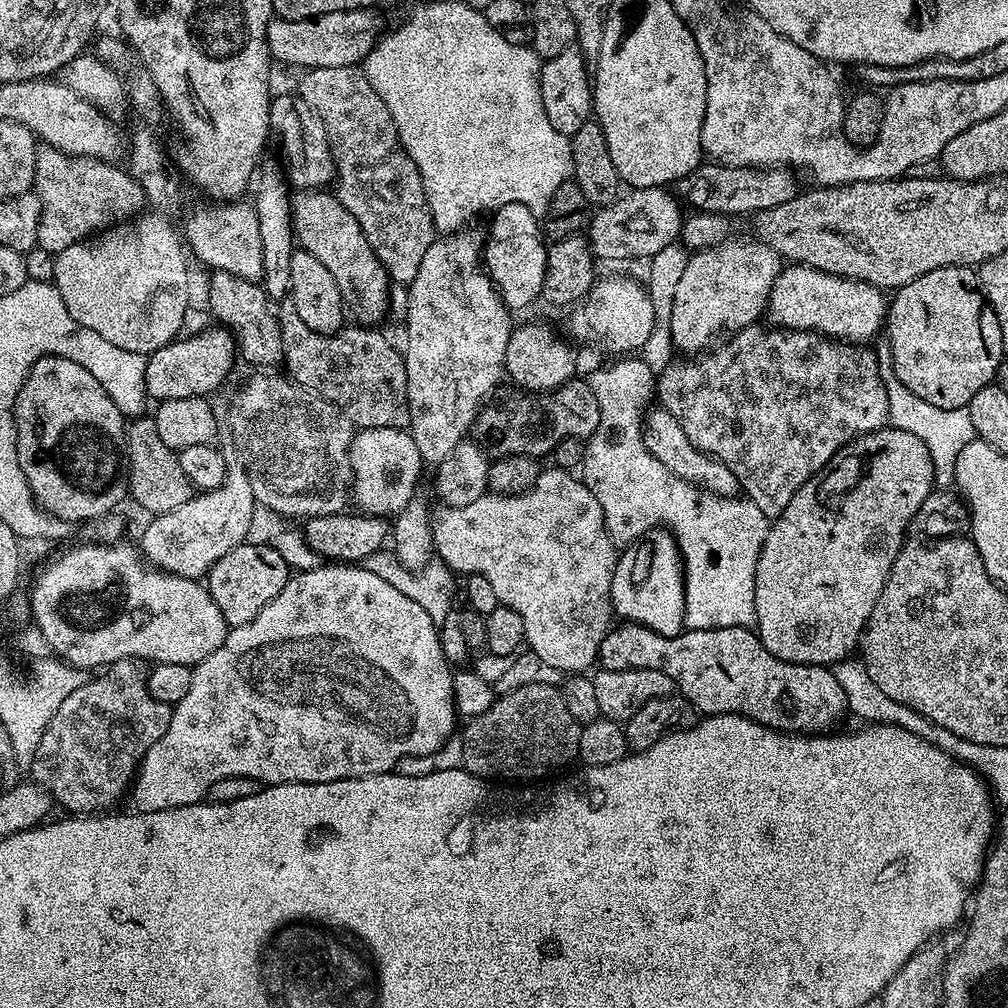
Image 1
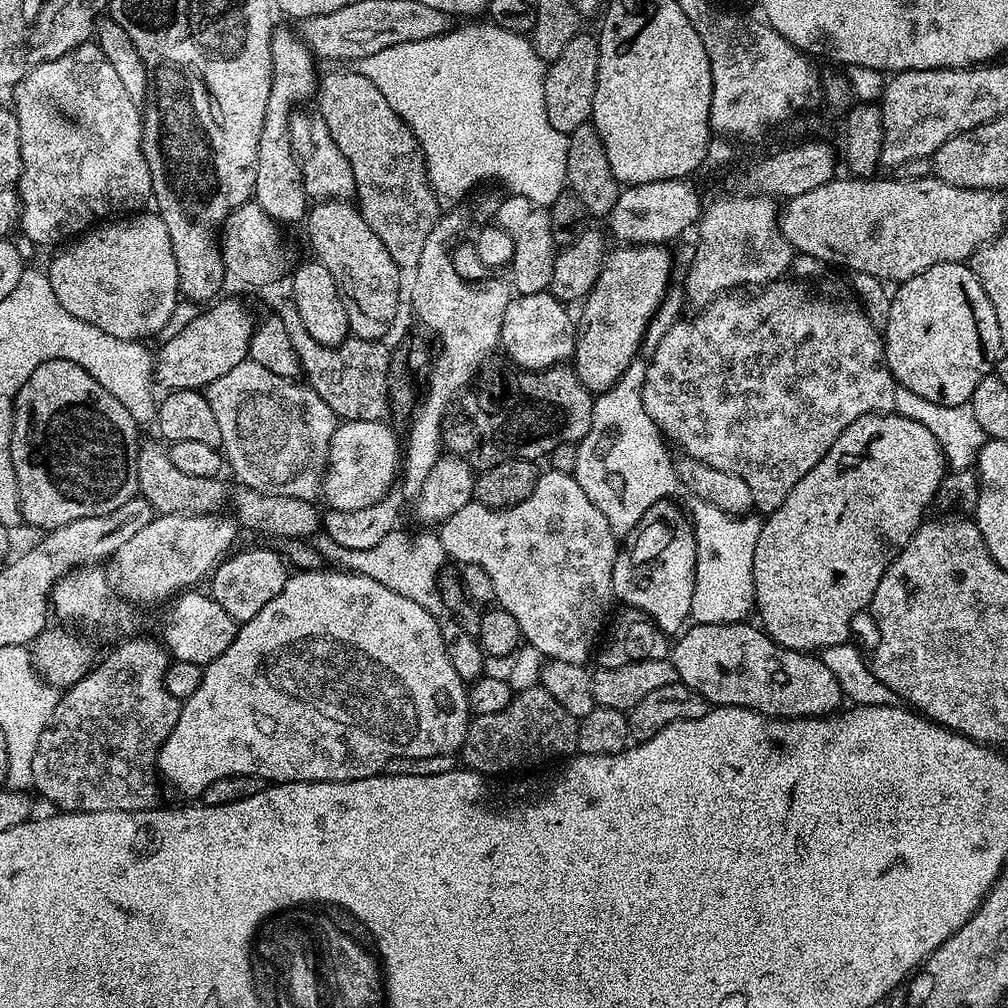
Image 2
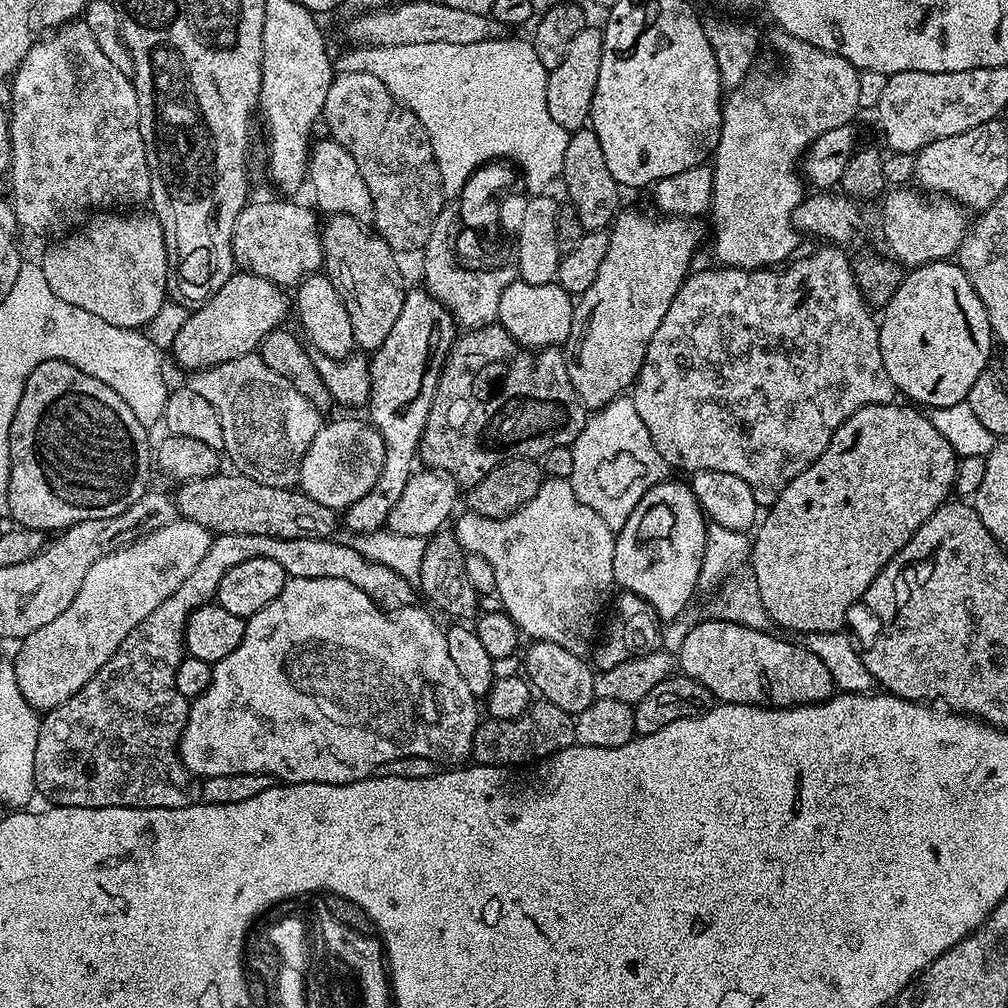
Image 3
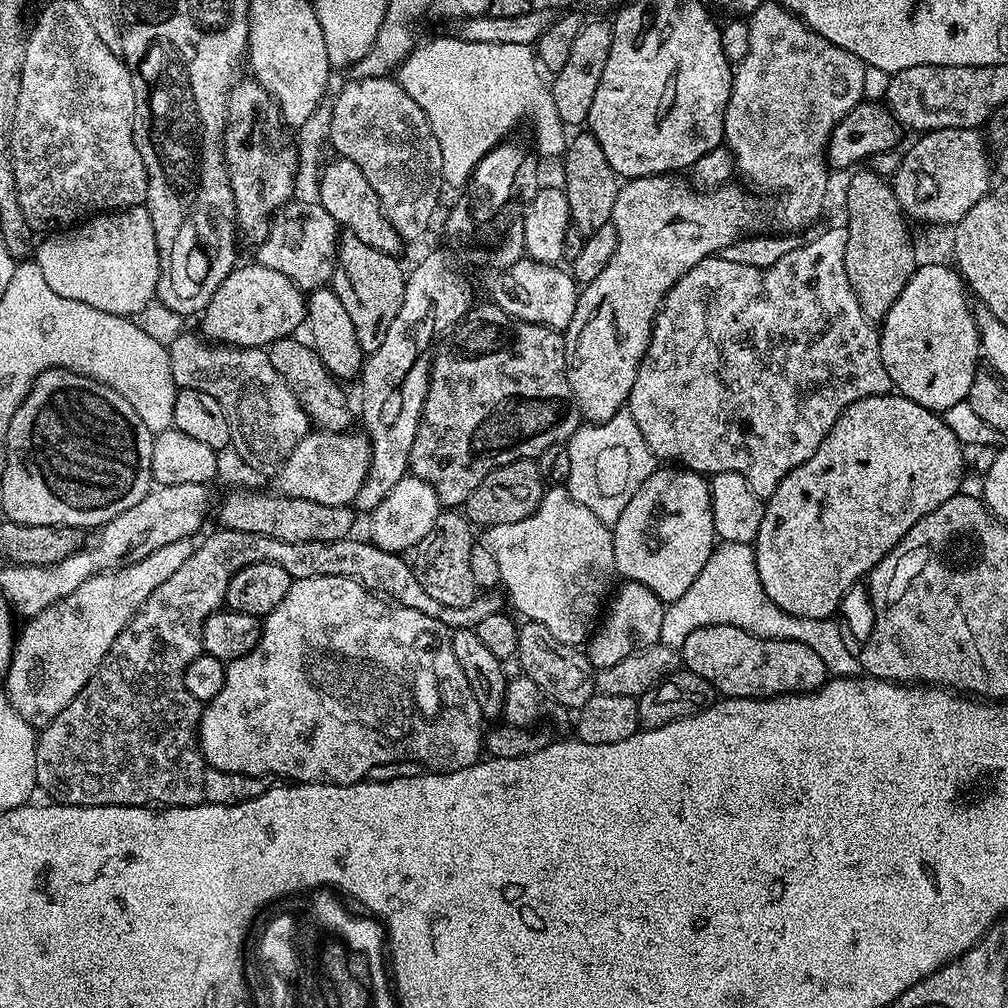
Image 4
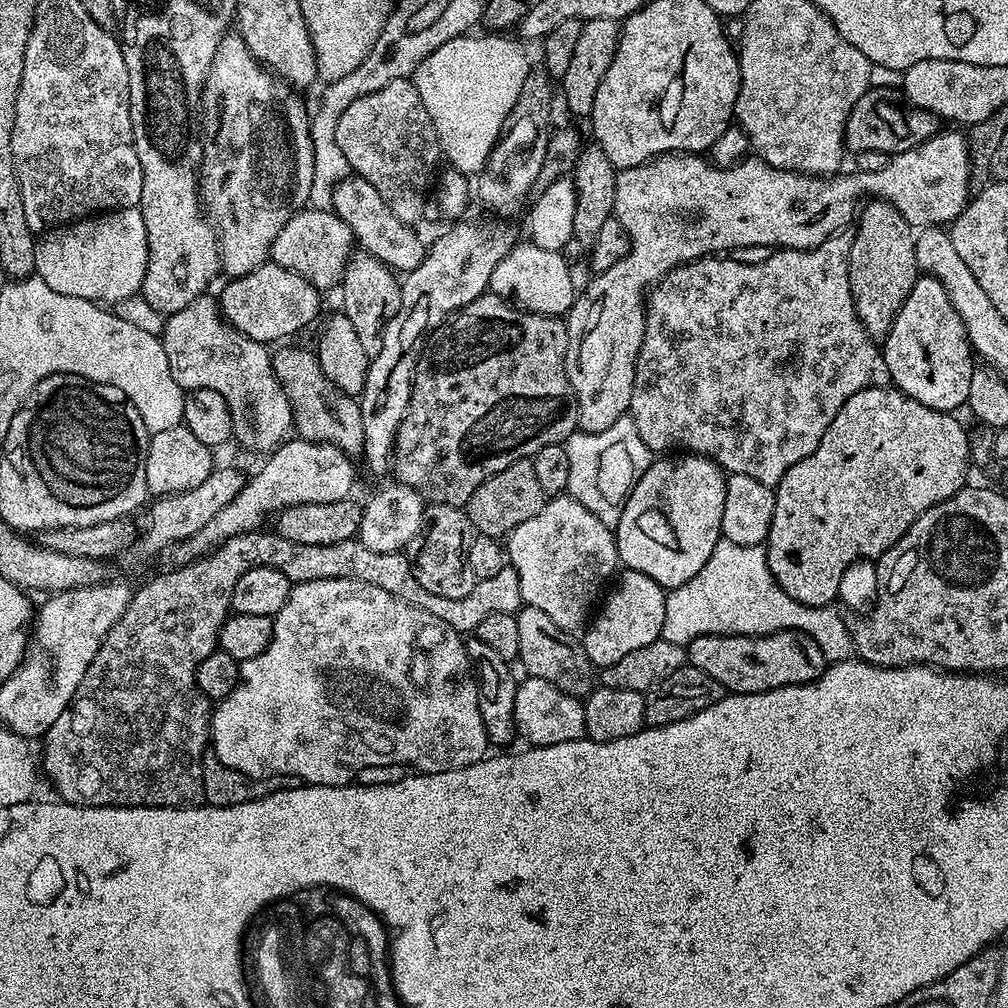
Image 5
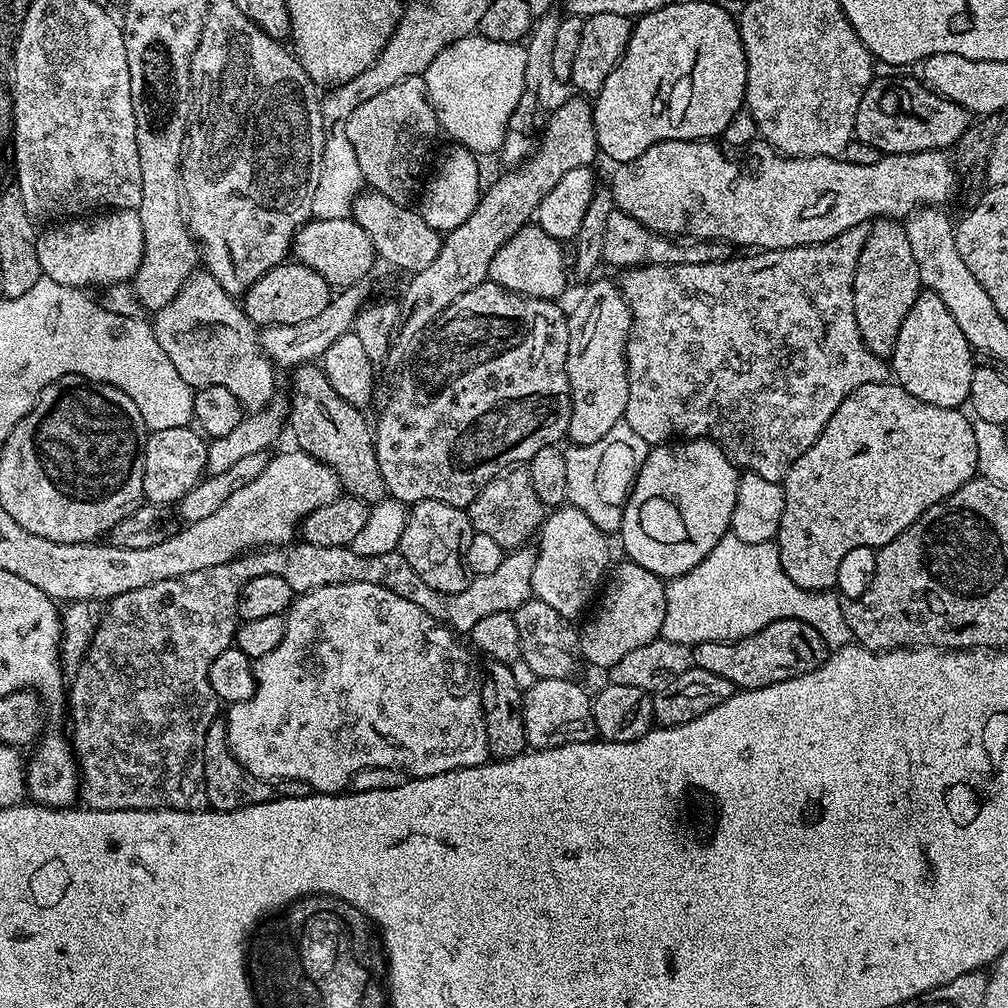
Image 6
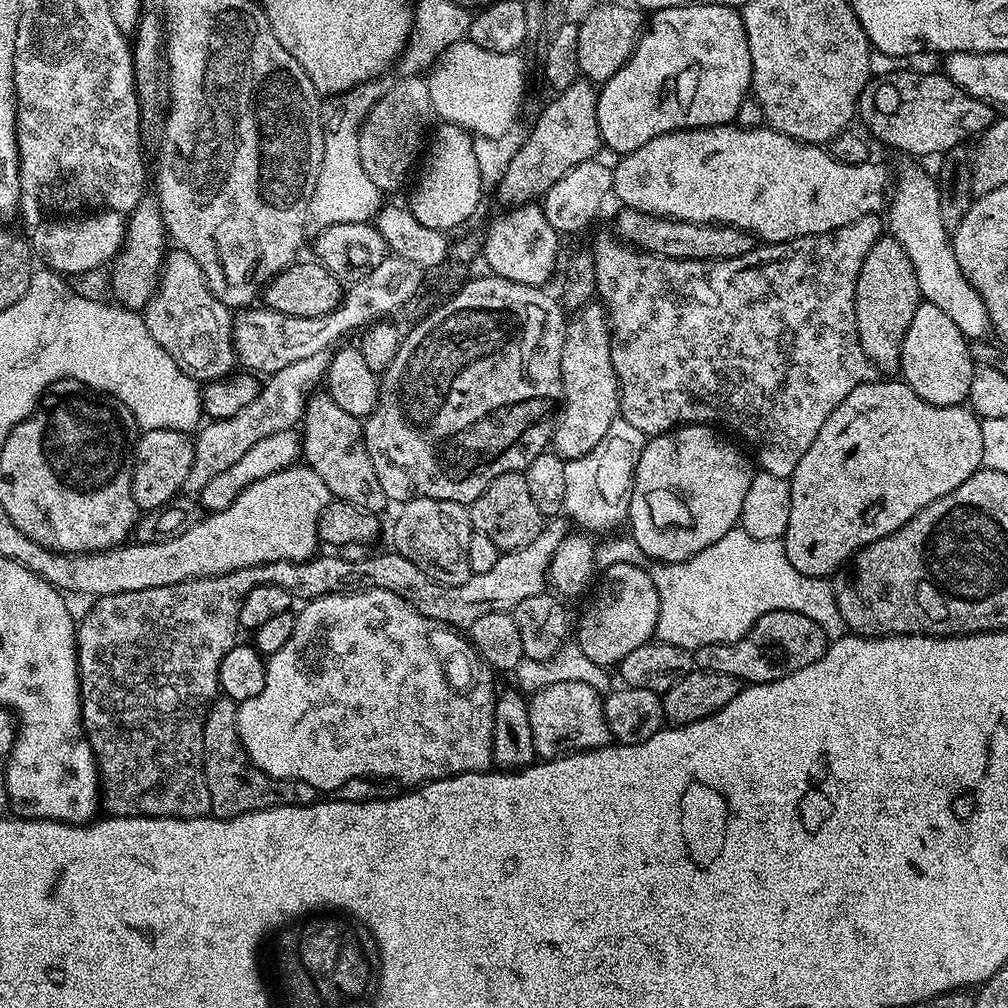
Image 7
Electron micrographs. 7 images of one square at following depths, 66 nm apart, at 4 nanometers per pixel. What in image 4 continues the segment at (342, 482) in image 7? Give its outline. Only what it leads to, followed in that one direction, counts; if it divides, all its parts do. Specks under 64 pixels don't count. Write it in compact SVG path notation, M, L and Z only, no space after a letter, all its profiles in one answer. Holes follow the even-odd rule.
M285 338L268 345L266 351L270 358L270 366L274 366L274 370L278 370L278 374L284 376L294 398L298 398L298 402L309 421L319 431L349 431L353 427L352 416L354 420L354 412L353 409L352 412L348 409L348 400L344 397L343 390L340 389L343 388L341 381L331 376L326 370L326 366L322 366L322 358L318 358L318 354L312 349L311 343L304 341L303 344L302 341L296 339Z

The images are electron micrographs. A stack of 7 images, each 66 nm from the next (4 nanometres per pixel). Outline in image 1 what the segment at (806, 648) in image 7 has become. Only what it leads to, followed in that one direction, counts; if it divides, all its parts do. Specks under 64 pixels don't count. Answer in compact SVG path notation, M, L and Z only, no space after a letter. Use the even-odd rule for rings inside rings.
M694 628L685 630L678 636L663 636L660 640L650 640L648 650L643 652L645 664L661 668L676 683L679 695L696 707L697 713L720 716L724 712L735 712L777 732L793 734L820 734L840 715L845 715L844 691L838 686L831 667L823 664L795 664L786 662L770 650L766 650L759 635L752 628Z

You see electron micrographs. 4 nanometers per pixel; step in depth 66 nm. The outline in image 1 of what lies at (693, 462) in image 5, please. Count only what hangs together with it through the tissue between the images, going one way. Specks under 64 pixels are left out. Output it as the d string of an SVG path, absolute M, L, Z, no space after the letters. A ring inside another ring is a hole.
M657 526L625 548L628 549L619 553L612 579L613 613L663 636L680 635L686 628L684 569L675 536L671 531Z

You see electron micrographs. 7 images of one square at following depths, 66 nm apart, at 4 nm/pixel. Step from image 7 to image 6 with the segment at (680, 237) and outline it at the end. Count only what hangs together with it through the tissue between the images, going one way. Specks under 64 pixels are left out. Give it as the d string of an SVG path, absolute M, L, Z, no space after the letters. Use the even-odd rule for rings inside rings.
M614 210L606 218L604 239L602 241L602 261L612 268L627 270L639 268L645 264L713 264L729 259L733 255L733 245L710 240L692 240L675 244L675 239L642 226L630 214Z

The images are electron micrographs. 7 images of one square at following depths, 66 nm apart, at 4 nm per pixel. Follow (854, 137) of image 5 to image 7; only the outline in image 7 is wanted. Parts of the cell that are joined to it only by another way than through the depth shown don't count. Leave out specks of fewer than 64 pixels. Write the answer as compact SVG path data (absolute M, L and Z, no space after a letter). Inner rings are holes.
M888 72L877 80L869 79L858 105L858 120L868 127L867 135L912 156L932 156L935 152L948 152L986 131L997 119L997 109L987 100L966 94L950 77L936 72L924 72L921 76L916 72Z

